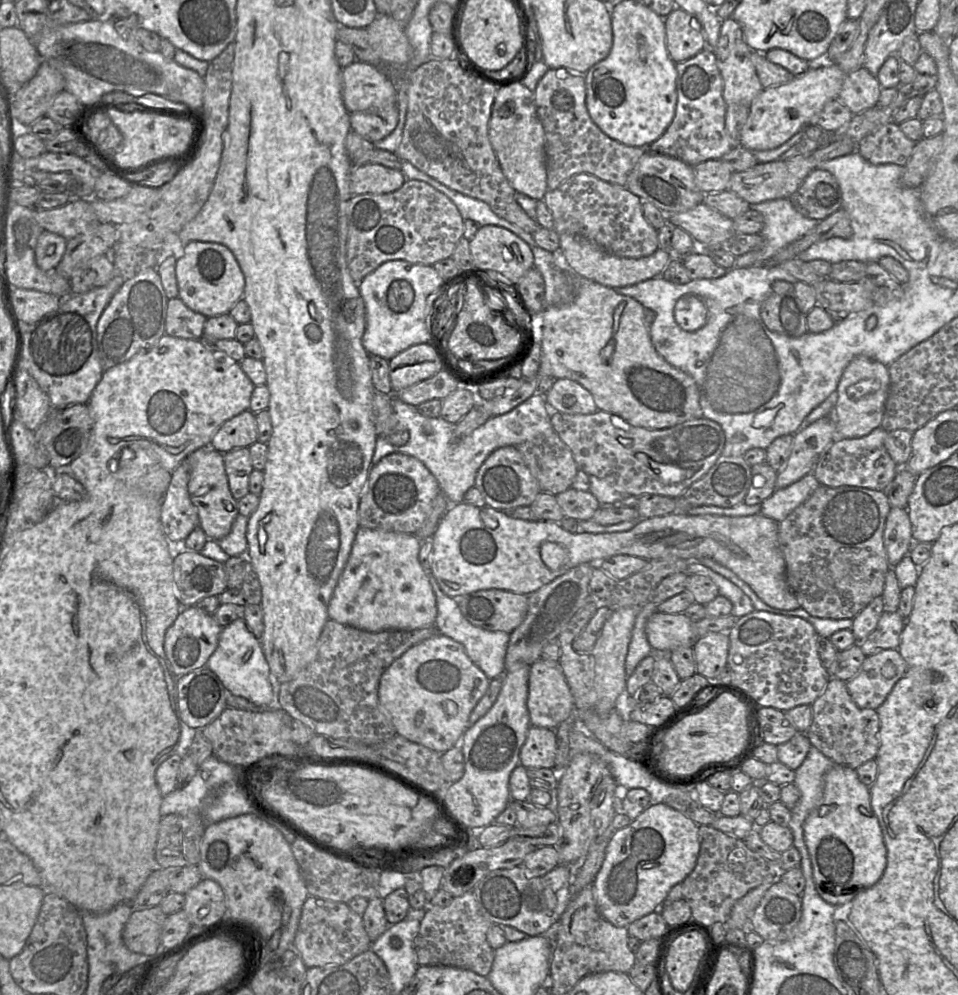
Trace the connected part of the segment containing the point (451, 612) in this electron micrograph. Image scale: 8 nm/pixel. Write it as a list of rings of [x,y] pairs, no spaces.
[[[428,573],[428,580],[436,598],[437,617],[435,627],[442,635],[453,639],[465,648],[471,661],[479,667],[489,680],[505,673],[505,656],[510,633],[503,631],[488,631],[471,624],[462,614],[458,601],[445,595],[439,588],[435,577]]]

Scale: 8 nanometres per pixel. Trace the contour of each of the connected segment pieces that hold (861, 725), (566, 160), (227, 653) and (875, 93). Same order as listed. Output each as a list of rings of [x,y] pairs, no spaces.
[[[830,678],[823,692],[812,704],[812,722],[806,732],[812,746],[836,764],[856,770],[875,759],[880,746],[880,720],[874,709],[860,708],[849,694],[847,684]]]
[[[550,68],[538,82],[534,93],[545,132],[547,189],[556,189],[564,180],[578,173],[593,174],[607,182],[626,186],[630,172],[646,148],[614,140],[594,123],[586,106],[585,74],[575,74],[565,68]]]
[[[243,617],[222,629],[217,648],[204,667],[215,673],[223,686],[233,695],[241,696],[259,708],[277,707],[276,698],[274,700],[275,682],[271,678],[260,639],[253,635]]]
[[[860,67],[846,76],[838,100],[852,114],[859,114],[878,105],[881,89],[877,77]]]

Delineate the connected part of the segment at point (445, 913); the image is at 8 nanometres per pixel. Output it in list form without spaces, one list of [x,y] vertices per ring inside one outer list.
[[[473,891],[454,897],[444,908],[428,908],[414,939],[418,965],[441,965],[471,970],[487,977],[492,969],[494,951],[487,941],[492,923],[481,913]]]

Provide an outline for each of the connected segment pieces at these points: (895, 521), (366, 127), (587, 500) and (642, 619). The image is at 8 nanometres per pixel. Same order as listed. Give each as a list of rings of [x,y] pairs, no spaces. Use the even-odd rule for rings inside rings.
[[[891,507],[884,529],[884,546],[890,565],[896,566],[909,553],[913,544],[907,508]]]
[[[396,106],[383,110],[369,110],[350,114],[351,129],[370,142],[384,139],[397,126],[399,111]]]
[[[574,488],[556,496],[564,517],[578,521],[591,520],[595,512],[601,507],[596,497],[590,491],[579,491]]]
[[[648,601],[639,609],[632,631],[628,654],[626,656],[625,670],[627,677],[634,672],[638,664],[646,656],[653,652],[653,649],[647,639],[645,627],[649,617],[656,611],[657,604],[652,601]]]

